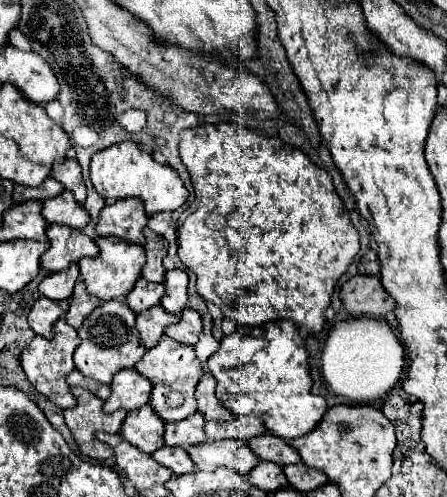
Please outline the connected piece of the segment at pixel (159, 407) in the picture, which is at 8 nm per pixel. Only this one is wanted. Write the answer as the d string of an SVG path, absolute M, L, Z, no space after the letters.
M163 334L159 344L147 350L145 356L135 364L135 370L153 384L149 406L159 418L163 418L165 422L175 422L197 412L193 392L199 378L203 376L203 362L197 358L193 346L185 346L181 342L175 342L171 336Z

